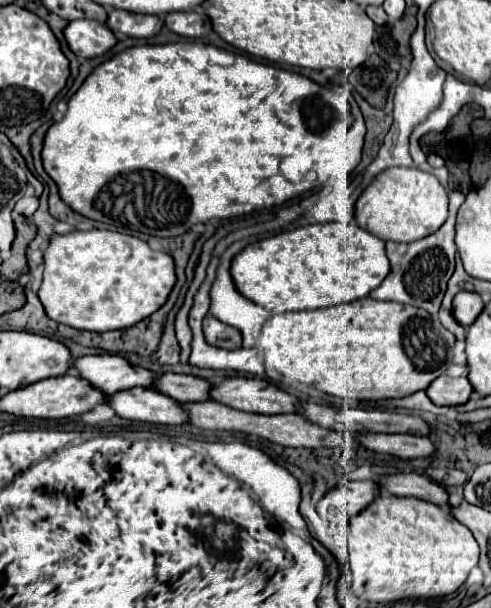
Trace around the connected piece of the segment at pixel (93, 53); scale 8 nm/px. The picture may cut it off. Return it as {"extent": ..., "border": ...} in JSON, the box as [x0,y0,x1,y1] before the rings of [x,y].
{"extent":[64,19,116,59],"border":[[[78,19],[70,21],[68,27],[64,29],[66,41],[70,49],[84,59],[92,59],[98,55],[108,53],[116,43],[116,35],[106,27],[104,23],[90,21],[90,19]]]}

